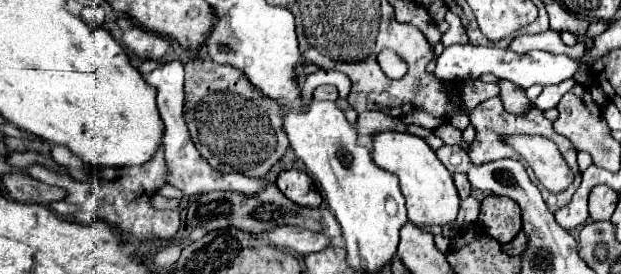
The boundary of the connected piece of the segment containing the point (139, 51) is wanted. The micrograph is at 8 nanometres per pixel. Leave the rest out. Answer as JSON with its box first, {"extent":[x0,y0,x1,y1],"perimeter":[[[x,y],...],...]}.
{"extent":[117,17,169,59],"perimeter":[[[121,17],[117,19],[117,25],[119,29],[123,31],[123,43],[141,59],[161,59],[167,49],[169,49],[169,41],[165,37],[159,37],[159,35],[153,35],[153,33],[147,33],[143,31],[141,27],[133,25],[129,19]]]}

